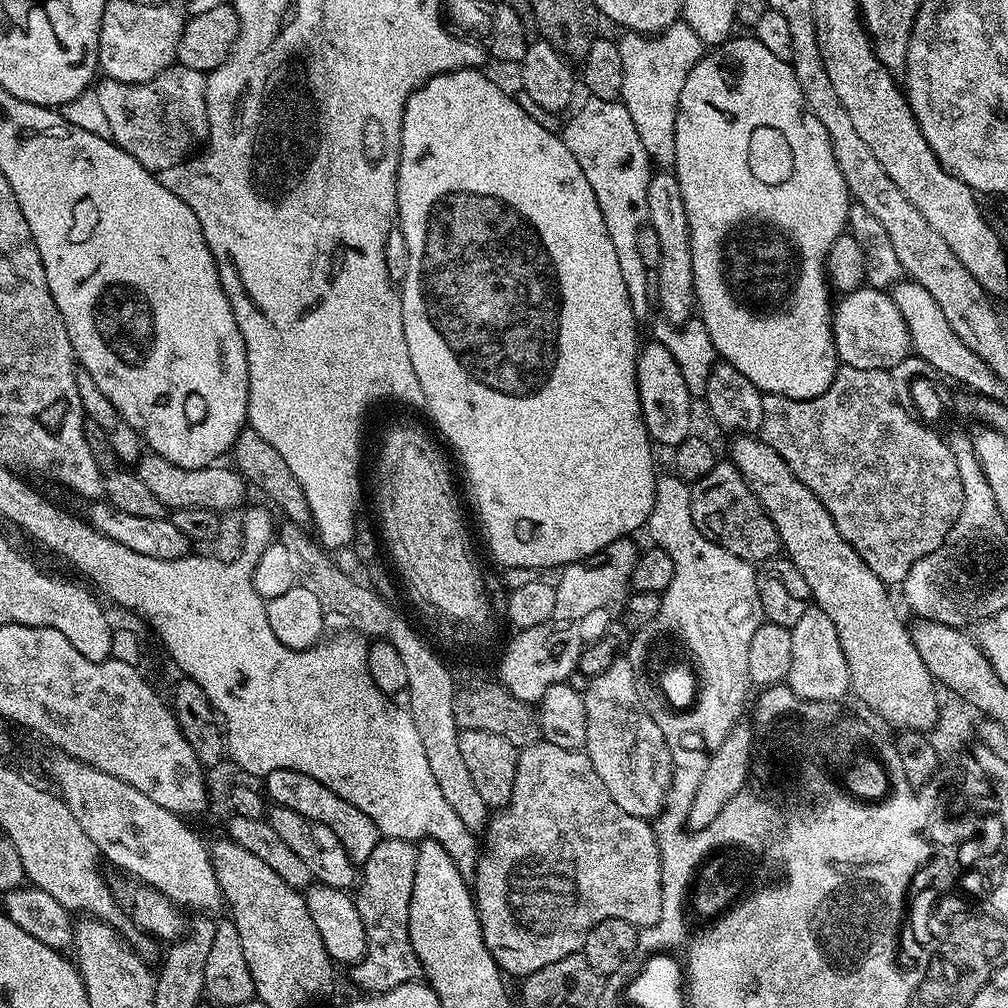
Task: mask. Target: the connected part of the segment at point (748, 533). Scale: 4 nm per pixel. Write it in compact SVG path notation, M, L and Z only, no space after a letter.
M718 462L714 470L691 485L691 489L690 518L694 518L694 526L698 526L707 540L713 540L718 546L730 550L730 554L747 560L753 566L773 559L781 551L780 535L774 522L770 522L766 510L735 464Z

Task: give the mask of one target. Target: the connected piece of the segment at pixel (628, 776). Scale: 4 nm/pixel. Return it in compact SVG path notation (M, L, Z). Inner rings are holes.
M618 658L610 662L605 672L587 681L582 692L586 706L584 748L594 770L598 770L598 778L602 778L602 786L606 786L606 791L610 793L610 798L614 798L614 802L618 802L618 806L622 806L626 814L634 814L634 818L651 821L664 809L664 800L671 786L674 752L669 745L669 737L665 729L650 717L641 693L636 693L636 678L638 678L638 672L631 668L630 662L625 658Z

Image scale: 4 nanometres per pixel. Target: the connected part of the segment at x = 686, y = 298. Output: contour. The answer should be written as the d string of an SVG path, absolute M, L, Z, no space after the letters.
M660 170L653 175L646 190L648 224L658 234L662 256L654 269L654 300L660 303L659 315L674 324L684 324L693 319L696 307L694 290L694 264L690 262L690 226L686 222L686 202L682 202L682 186L675 175Z

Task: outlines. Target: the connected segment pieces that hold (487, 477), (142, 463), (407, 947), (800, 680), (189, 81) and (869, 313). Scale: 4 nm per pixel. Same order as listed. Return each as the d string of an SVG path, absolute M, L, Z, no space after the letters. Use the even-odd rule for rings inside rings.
M469 66L459 68L453 72L443 72L440 76L430 78L421 88L412 93L412 97L404 107L402 118L402 138L400 139L400 161L396 175L396 210L398 213L398 227L406 238L406 250L410 250L410 271L406 274L402 287L399 289L400 305L402 306L402 326L406 334L406 350L410 350L410 362L414 362L414 374L418 374L418 382L422 382L424 404L436 423L436 428L456 447L464 468L468 471L468 480L472 483L472 496L476 499L476 508L480 511L480 520L484 523L484 536L488 539L488 548L492 551L494 559L500 563L501 569L506 568L547 568L559 569L561 566L577 564L578 561L593 556L602 551L610 542L631 537L647 525L648 515L656 501L656 482L658 471L652 461L653 441L648 435L644 425L644 415L640 409L638 386L636 385L636 358L638 343L636 344L636 327L638 321L632 312L630 298L626 294L626 282L622 282L622 269L618 266L618 250L614 242L610 242L610 234L606 230L606 222L602 218L602 210L598 210L598 202L594 198L594 190L590 190L590 182L586 182L586 174L582 174L582 166L570 154L564 145L563 139L556 136L544 124L539 124L522 105L511 100L494 81L479 72L479 67Z
M155 454L141 455L134 471L137 476L146 482L146 486L155 496L158 502L164 504L165 509L178 508L208 508L211 512L225 514L231 508L239 509L245 503L244 488L246 481L235 467L220 468L221 466L209 466L207 468L183 468L166 462L166 458Z
M382 838L370 850L370 858L362 866L358 876L358 887L354 892L354 899L358 906L358 914L362 918L362 926L366 930L366 950L364 957L351 965L352 980L364 994L379 994L389 992L403 984L419 981L422 969L418 962L418 954L414 954L414 946L410 942L408 933L408 911L410 910L410 898L414 890L414 870L416 869L417 845L411 840L402 838Z
M809 606L806 614L798 618L798 622L790 630L790 670L786 683L794 694L804 700L835 702L850 692L850 674L846 666L846 658L842 654L842 646L838 642L838 630L834 630L834 622L820 608Z
M176 62L164 72L158 73L153 80L127 84L121 80L104 78L95 85L94 91L102 106L102 114L106 114L106 122L110 122L110 139L153 174L159 174L163 168L183 164L208 139L206 76L203 72L190 70Z
M867 286L835 301L832 310L832 341L837 357L858 370L890 370L909 359L912 339L902 314L887 291Z

